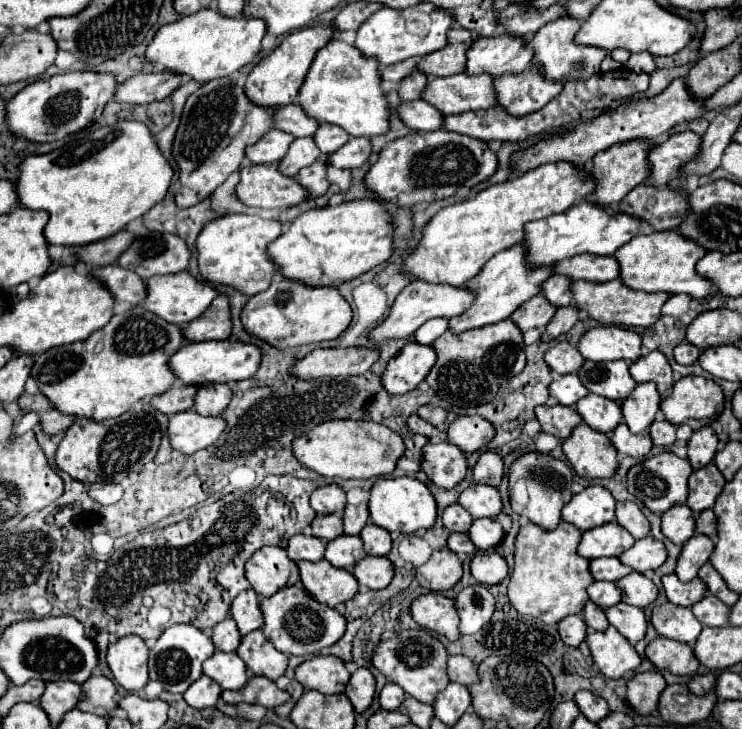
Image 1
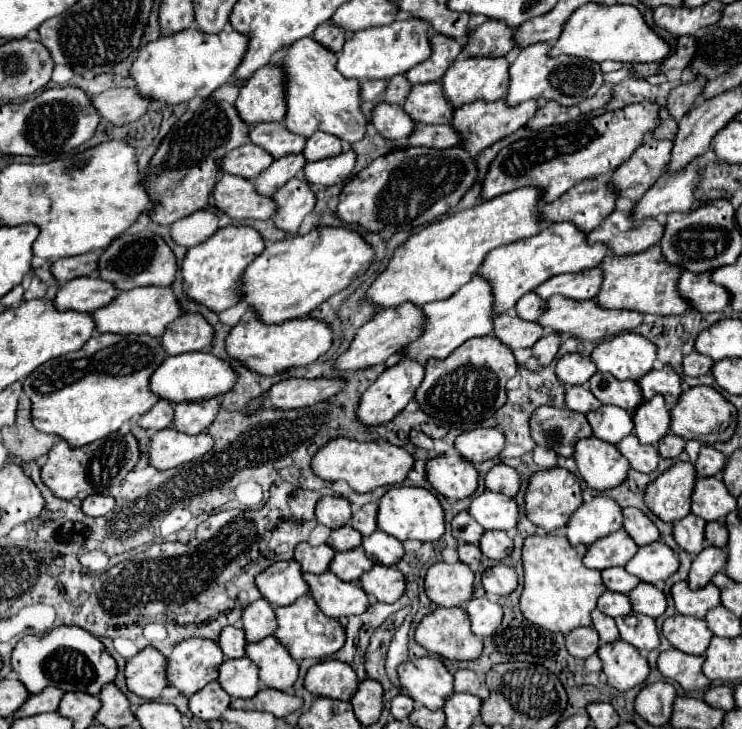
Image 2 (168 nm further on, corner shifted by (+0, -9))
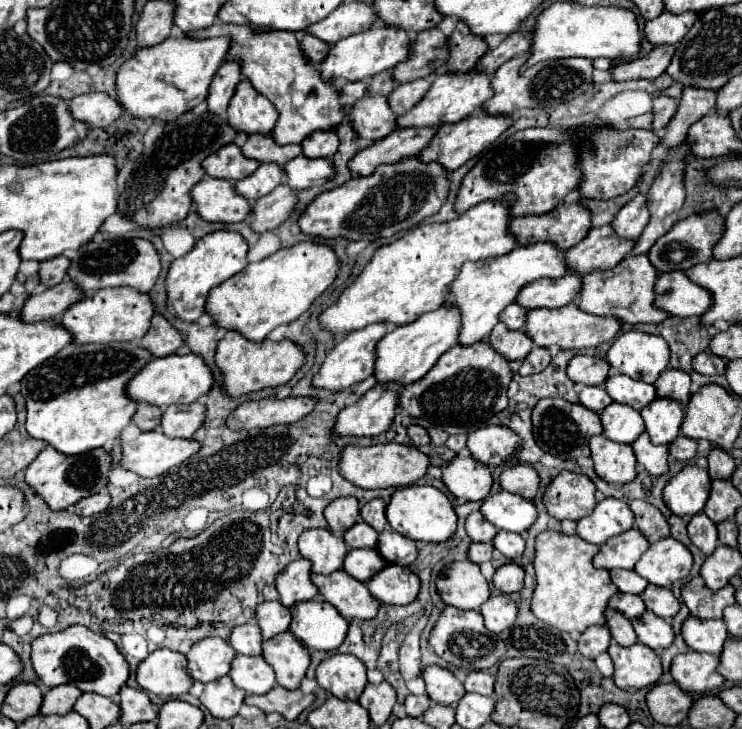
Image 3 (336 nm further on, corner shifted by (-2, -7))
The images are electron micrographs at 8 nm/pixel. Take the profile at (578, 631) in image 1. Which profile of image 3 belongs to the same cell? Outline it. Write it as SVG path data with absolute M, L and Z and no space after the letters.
M590 626L578 636L578 650L586 658L596 658L598 654L606 652L612 638L606 626Z

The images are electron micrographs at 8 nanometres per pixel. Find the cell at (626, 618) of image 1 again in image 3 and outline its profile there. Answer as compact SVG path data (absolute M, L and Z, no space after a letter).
M646 610L640 620L634 620L632 626L636 630L638 642L642 642L644 646L648 646L656 652L668 648L674 642L674 632L672 632L670 624L650 610Z

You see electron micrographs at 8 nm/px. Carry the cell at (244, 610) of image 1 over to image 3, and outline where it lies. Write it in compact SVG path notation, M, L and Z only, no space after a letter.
M278 600L274 602L262 602L256 608L256 618L258 618L258 626L262 630L262 638L268 640L284 630L288 630L290 626L290 608L282 606Z

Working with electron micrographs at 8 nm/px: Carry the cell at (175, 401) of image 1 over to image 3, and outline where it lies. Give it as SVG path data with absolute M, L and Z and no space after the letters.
M142 402L138 406L138 412L134 414L132 418L136 422L136 426L142 430L142 432L148 432L148 430L156 430L160 426L160 420L162 420L162 410L154 404L146 404Z

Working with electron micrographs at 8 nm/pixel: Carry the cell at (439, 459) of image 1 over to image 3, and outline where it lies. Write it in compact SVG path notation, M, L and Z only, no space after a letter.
M454 456L440 466L442 482L458 500L484 500L492 488L488 466L474 458Z

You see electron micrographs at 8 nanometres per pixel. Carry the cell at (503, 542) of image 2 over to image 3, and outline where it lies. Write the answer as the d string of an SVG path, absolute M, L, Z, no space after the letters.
M500 530L500 532L494 536L492 546L494 546L496 550L500 550L506 558L518 558L518 556L524 552L524 538L522 538L520 534Z

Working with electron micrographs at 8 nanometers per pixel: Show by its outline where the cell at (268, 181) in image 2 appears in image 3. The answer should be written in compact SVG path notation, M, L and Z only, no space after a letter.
M260 164L252 176L248 176L246 180L234 182L234 188L238 188L238 194L246 196L248 200L258 200L258 198L266 196L268 192L272 192L280 184L282 178L284 178L282 166Z

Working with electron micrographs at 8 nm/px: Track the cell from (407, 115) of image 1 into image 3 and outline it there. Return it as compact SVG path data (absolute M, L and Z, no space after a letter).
M366 94L362 100L358 100L350 114L358 136L368 140L382 140L390 132L394 132L398 128L396 118L398 116L390 110L388 98L372 94Z

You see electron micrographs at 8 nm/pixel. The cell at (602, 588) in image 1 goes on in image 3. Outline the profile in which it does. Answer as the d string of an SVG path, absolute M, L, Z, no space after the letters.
M616 592L616 594L610 598L608 604L610 604L612 610L622 612L622 614L624 614L626 618L630 618L630 620L638 618L638 616L646 610L642 598L636 596L636 594L622 594L622 592Z

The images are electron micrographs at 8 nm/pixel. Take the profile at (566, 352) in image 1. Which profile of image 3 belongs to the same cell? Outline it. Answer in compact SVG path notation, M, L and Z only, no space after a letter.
M574 356L570 362L568 362L568 378L572 382L582 382L582 384L592 384L592 386L598 386L602 384L602 380L606 380L608 376L608 364L606 360L600 360L600 358L592 358L592 356Z

